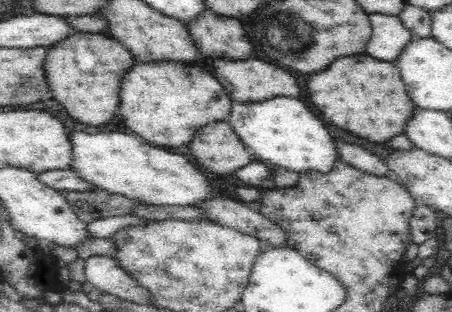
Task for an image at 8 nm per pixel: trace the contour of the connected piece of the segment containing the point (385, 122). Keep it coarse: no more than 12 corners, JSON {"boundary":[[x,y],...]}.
{"boundary":[[364,54],[312,74],[324,120],[387,145],[414,112],[391,62]]}

